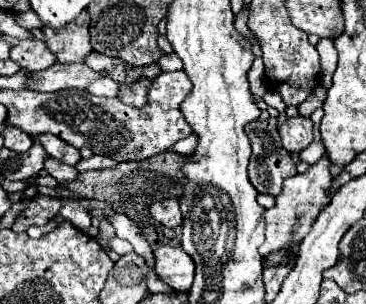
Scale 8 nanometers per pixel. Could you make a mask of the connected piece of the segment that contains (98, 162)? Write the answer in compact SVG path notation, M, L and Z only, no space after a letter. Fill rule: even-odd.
M93 155L89 159L81 159L75 169L77 171L87 171L87 169L107 169L107 167L115 167L117 161L107 157L107 155Z

